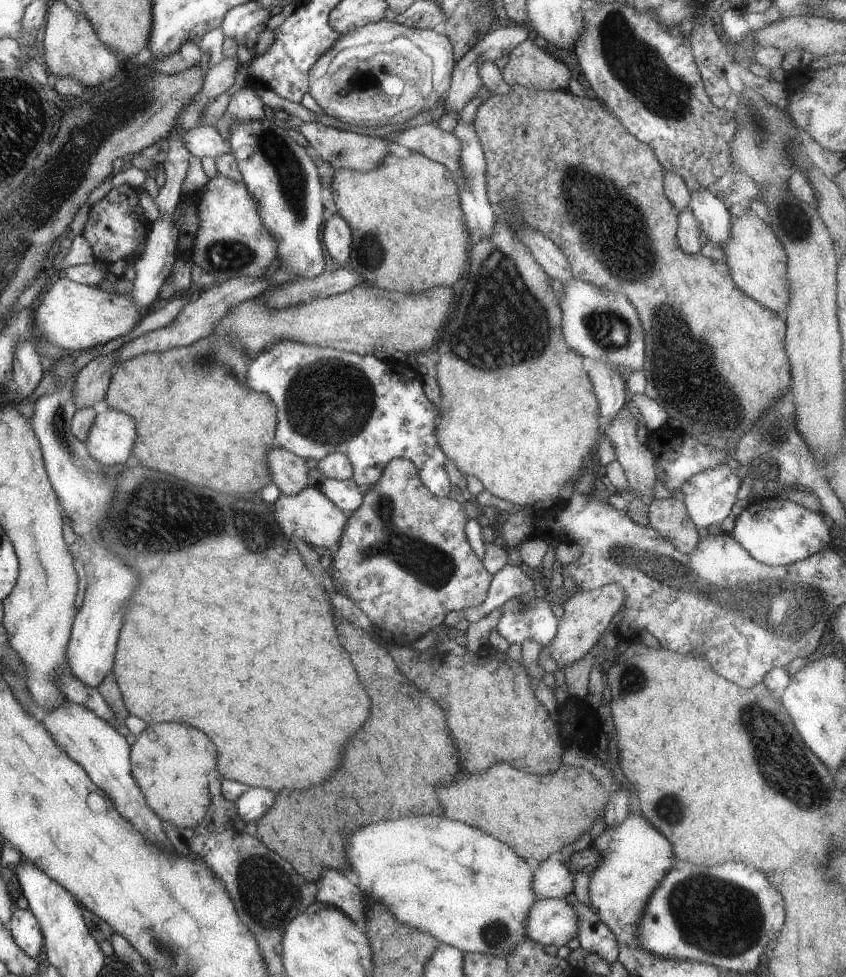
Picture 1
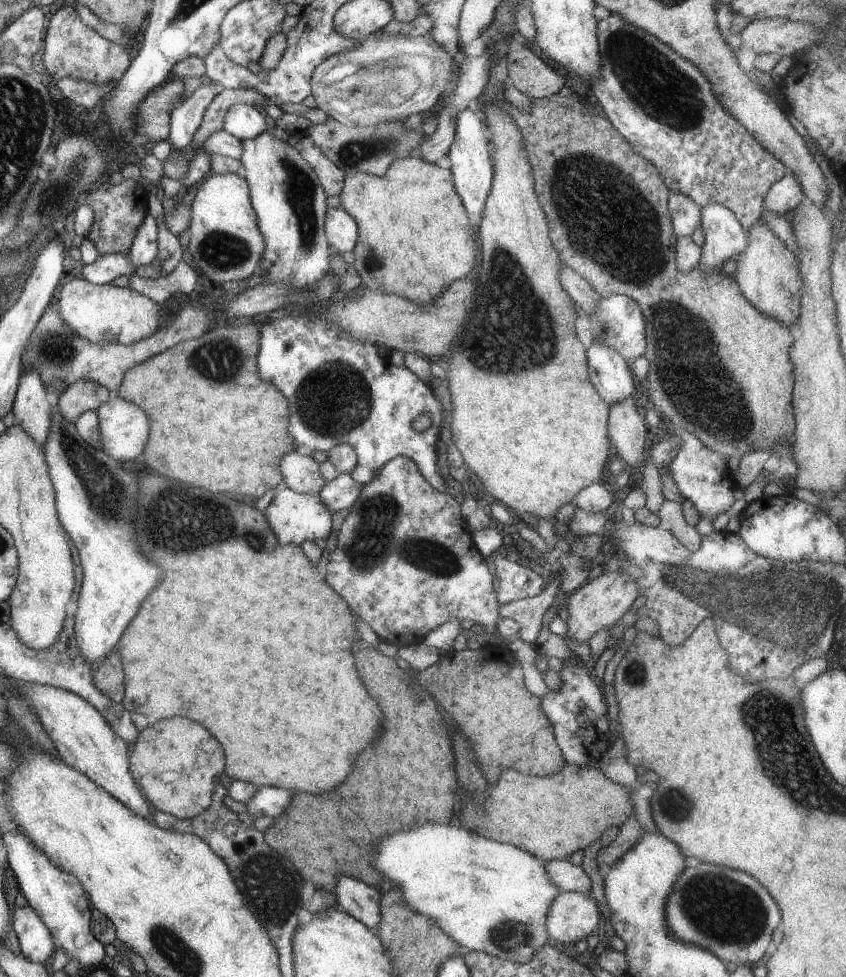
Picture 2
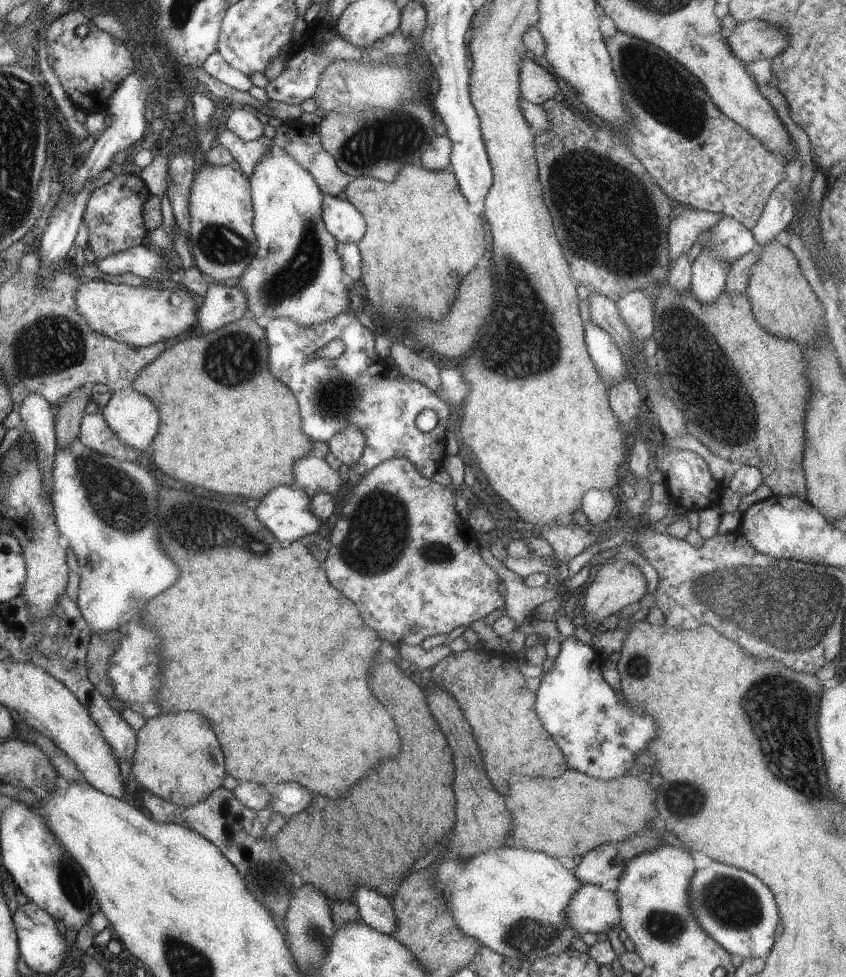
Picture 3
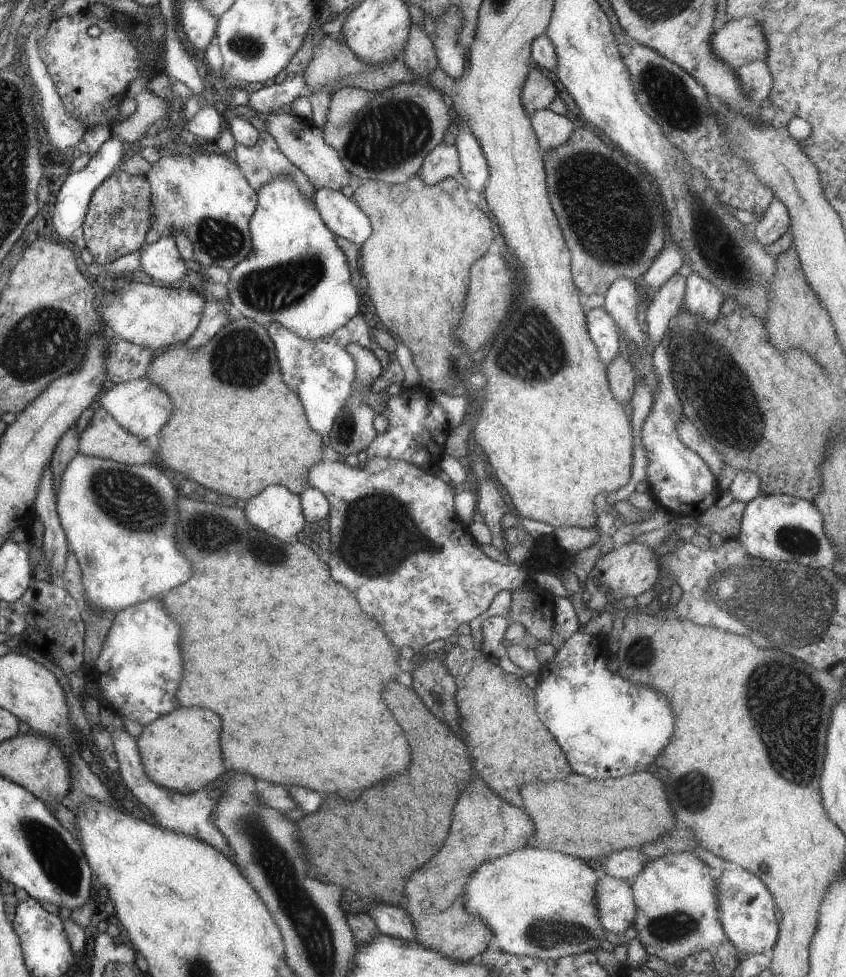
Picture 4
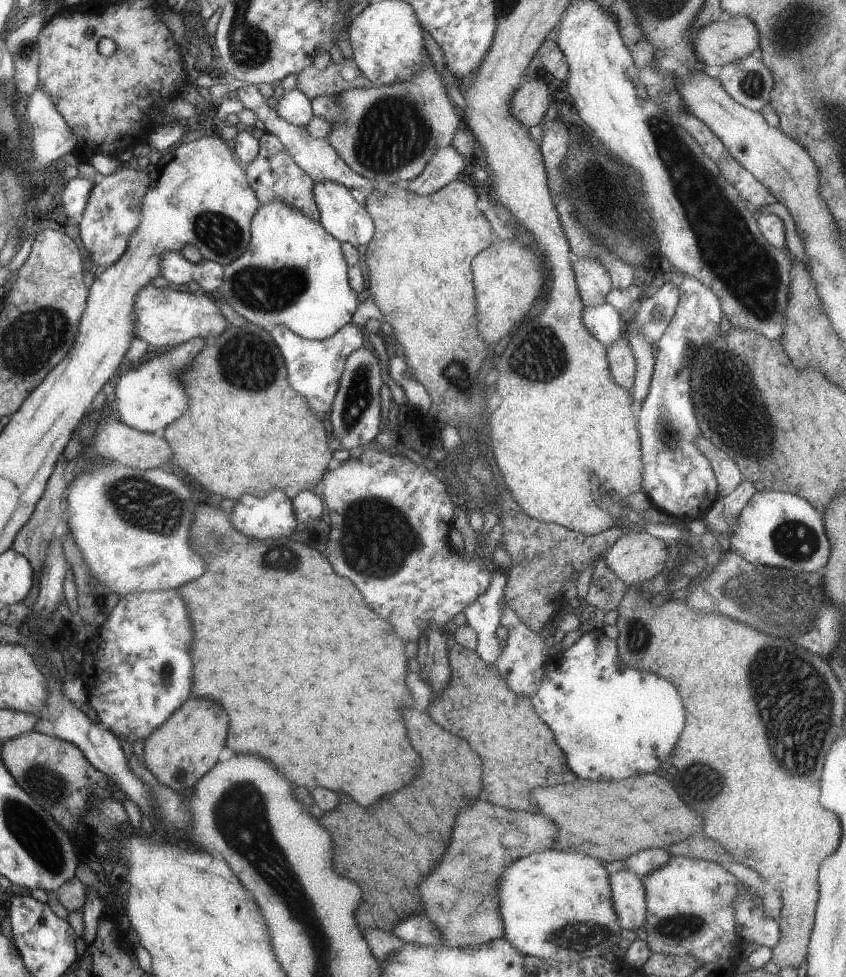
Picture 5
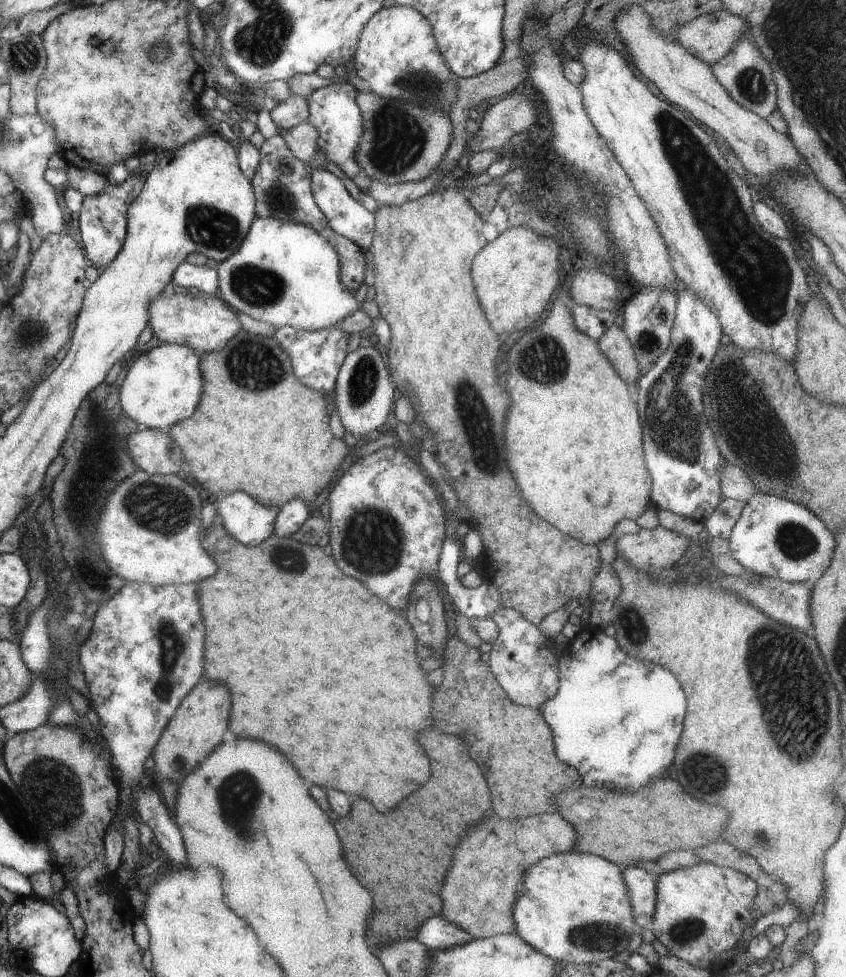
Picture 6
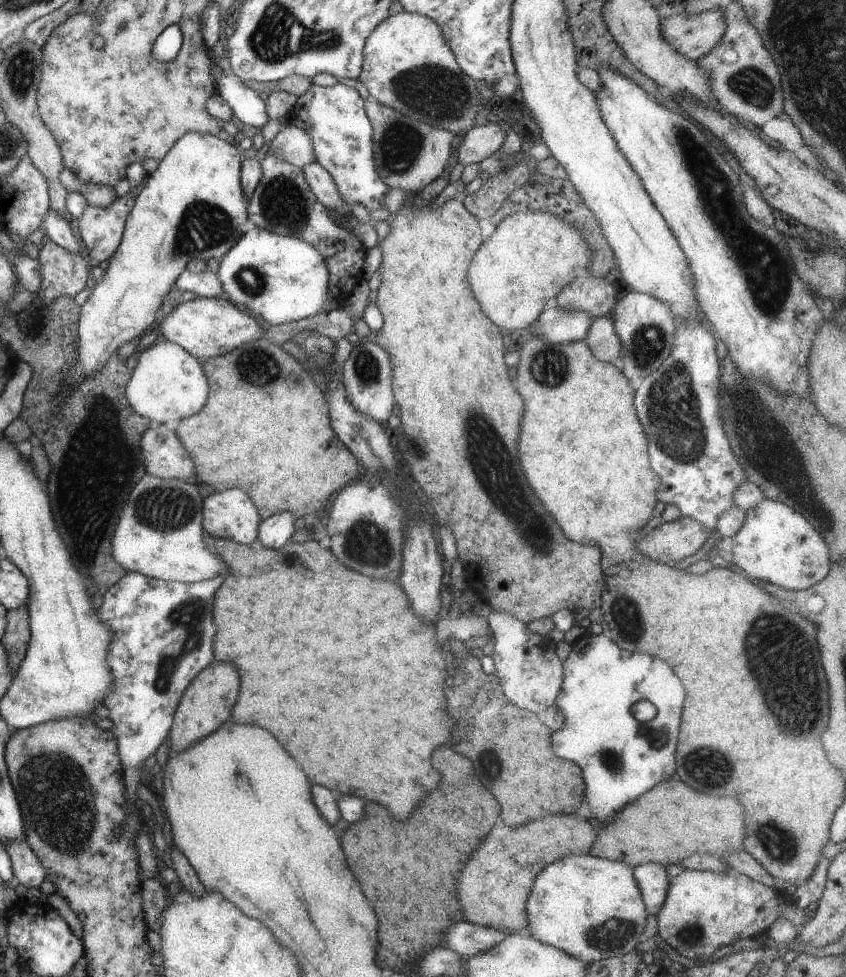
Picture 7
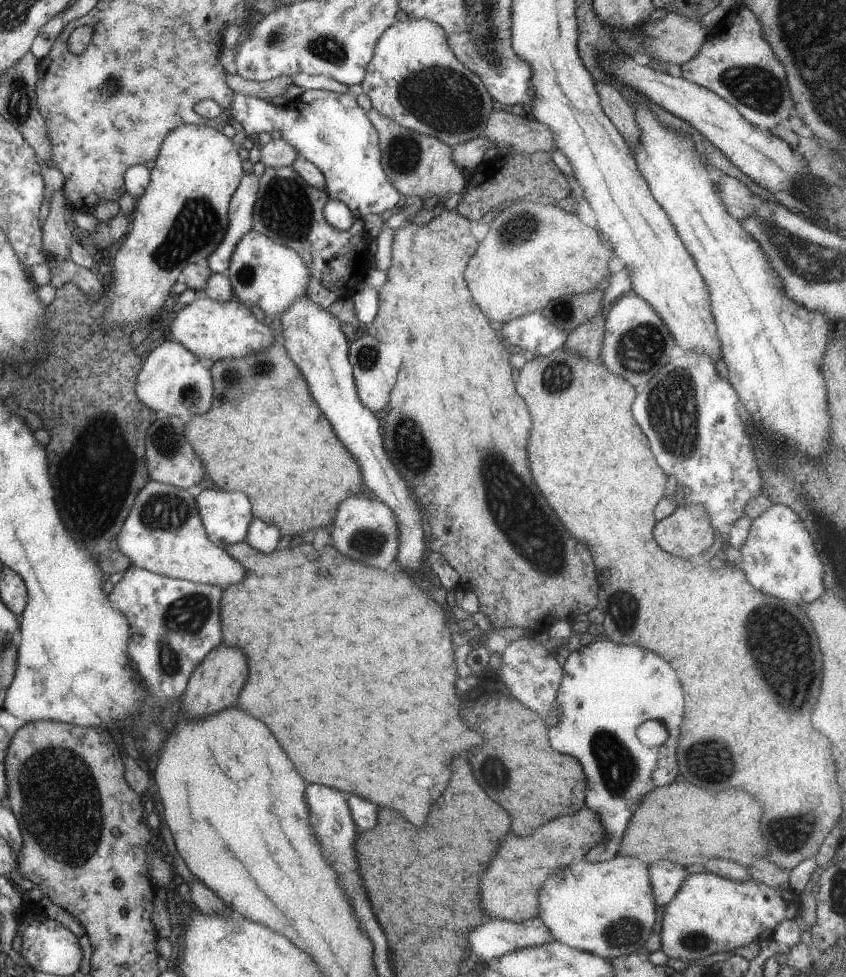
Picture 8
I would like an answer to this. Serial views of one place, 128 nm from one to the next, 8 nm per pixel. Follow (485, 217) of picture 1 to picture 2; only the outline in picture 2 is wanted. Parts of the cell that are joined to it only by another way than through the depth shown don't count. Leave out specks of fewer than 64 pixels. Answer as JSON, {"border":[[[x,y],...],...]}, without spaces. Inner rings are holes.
{"border":[[[471,106],[460,110],[456,116],[455,135],[448,151],[450,170],[454,177],[455,189],[470,216],[483,214],[484,206],[492,188],[494,178],[494,163],[492,160],[491,145],[488,135],[479,114]]]}

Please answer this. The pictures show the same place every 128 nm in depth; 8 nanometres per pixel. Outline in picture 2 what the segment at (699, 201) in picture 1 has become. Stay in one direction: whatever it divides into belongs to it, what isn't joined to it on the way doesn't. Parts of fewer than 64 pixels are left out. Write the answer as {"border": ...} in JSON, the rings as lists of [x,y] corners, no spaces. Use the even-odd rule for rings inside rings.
{"border":[[[706,204],[700,212],[701,228],[705,232],[700,268],[714,274],[722,271],[725,262],[739,257],[746,250],[748,229],[722,204]]]}

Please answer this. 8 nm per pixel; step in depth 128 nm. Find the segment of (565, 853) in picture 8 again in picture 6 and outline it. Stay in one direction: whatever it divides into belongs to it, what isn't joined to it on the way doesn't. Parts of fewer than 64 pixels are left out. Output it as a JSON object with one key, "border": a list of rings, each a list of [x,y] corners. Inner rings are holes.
{"border":[[[490,814],[482,824],[470,828],[456,845],[448,876],[439,887],[441,916],[474,939],[516,933],[512,910],[523,891],[526,872],[542,858],[572,851],[576,834],[560,814],[516,820]]]}

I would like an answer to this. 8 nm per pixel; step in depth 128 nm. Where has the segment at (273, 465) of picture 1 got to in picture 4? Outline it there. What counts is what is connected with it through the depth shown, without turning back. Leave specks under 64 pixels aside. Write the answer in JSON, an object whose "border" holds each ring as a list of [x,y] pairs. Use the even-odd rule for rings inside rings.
{"border":[[[390,457],[370,459],[368,462],[362,459],[345,462],[339,462],[338,460],[334,462],[320,461],[318,464],[314,464],[310,468],[310,472],[308,472],[308,486],[324,493],[331,506],[330,517],[327,519],[327,525],[331,533],[331,548],[324,560],[328,560],[332,578],[336,582],[344,584],[358,598],[362,610],[368,612],[384,628],[384,632],[388,634],[388,638],[392,640],[392,644],[396,644],[398,649],[401,649],[402,646],[408,646],[408,648],[413,648],[421,652],[430,642],[440,638],[445,640],[449,636],[456,634],[456,629],[460,624],[470,622],[473,618],[480,616],[480,614],[488,610],[496,594],[502,592],[502,590],[512,591],[516,590],[516,588],[522,588],[522,584],[529,579],[522,564],[502,564],[488,557],[481,550],[480,544],[468,529],[469,525],[463,523],[457,516],[455,495],[458,490],[451,488],[440,477],[427,474],[422,470],[422,467],[419,468],[415,464]]]}

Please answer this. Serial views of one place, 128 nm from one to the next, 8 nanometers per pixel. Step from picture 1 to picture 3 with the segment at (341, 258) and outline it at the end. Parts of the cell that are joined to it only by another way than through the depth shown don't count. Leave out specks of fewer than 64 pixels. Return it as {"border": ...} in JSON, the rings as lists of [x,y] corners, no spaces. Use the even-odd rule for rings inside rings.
{"border":[[[324,194],[322,198],[322,220],[337,242],[358,244],[367,229],[364,216],[352,202],[330,194]]]}

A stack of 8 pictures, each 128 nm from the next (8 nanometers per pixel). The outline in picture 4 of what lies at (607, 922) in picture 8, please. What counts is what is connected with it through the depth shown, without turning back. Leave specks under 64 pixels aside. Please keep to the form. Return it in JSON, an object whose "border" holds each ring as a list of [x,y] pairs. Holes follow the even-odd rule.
{"border":[[[531,846],[526,852],[519,848],[510,854],[487,860],[476,868],[464,888],[468,914],[484,920],[492,931],[494,943],[508,954],[558,960],[601,948],[600,942],[606,938],[606,930],[600,926],[596,910],[596,884],[600,880],[600,872],[576,856]]]}

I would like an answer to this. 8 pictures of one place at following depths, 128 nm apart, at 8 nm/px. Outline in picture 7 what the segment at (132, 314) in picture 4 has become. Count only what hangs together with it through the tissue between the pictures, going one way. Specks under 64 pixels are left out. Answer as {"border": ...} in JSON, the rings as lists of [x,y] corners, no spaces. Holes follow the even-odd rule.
{"border":[[[196,297],[186,302],[177,301],[175,308],[160,324],[155,325],[157,332],[168,341],[179,344],[192,356],[202,362],[217,357],[247,342],[260,340],[264,336],[264,325],[257,318],[221,297]]]}

